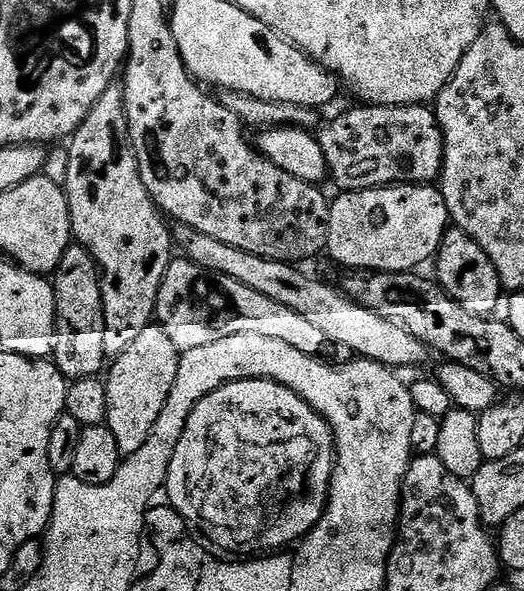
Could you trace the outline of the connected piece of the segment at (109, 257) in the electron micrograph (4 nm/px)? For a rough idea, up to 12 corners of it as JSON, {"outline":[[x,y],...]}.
{"outline":[[110,84],[62,188],[115,359],[153,324],[173,226]]}

